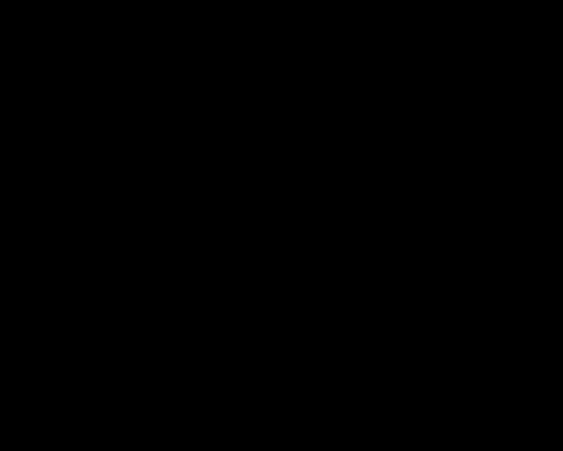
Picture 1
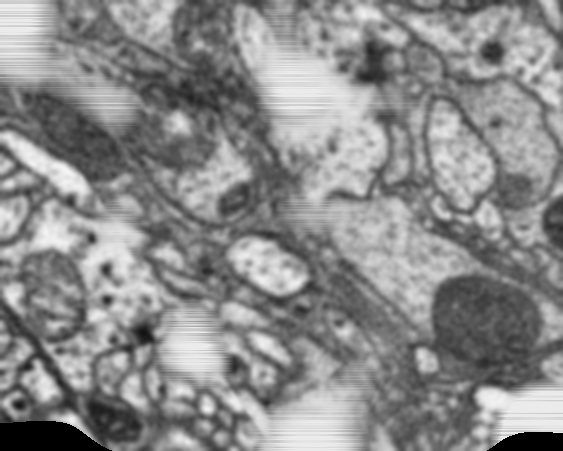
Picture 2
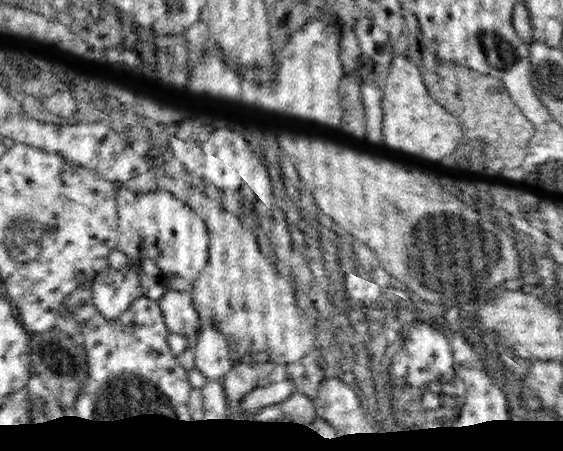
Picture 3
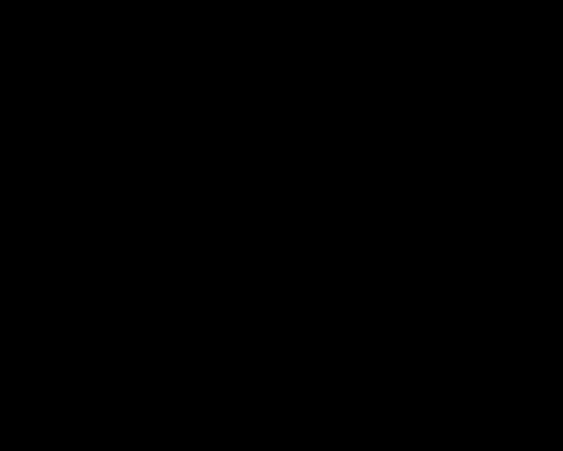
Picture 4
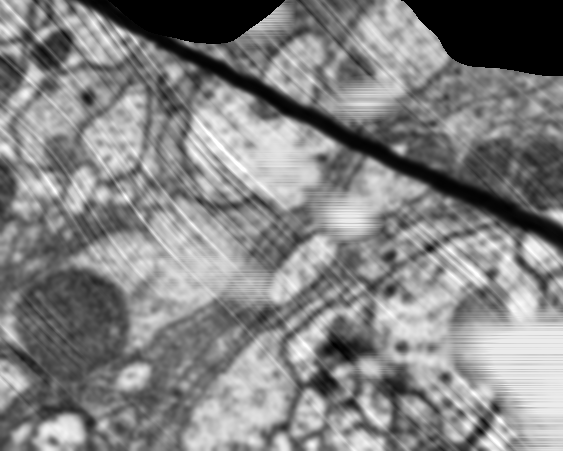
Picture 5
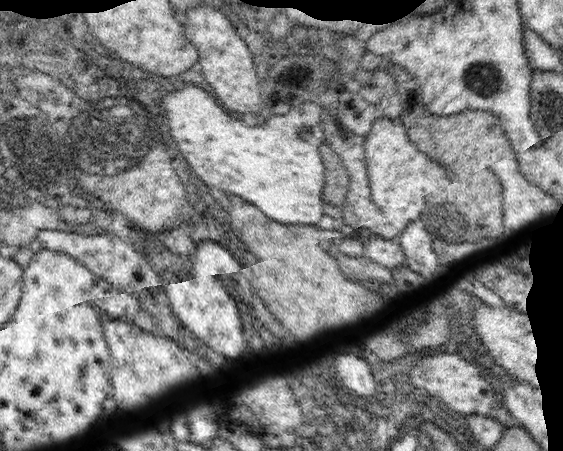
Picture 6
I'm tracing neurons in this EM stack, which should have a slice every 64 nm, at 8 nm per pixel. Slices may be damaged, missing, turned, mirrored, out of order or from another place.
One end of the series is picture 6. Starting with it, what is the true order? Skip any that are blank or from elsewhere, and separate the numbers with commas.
6, 3, 5, 2

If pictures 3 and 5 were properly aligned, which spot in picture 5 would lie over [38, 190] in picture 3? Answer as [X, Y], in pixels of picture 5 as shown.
[468, 271]

